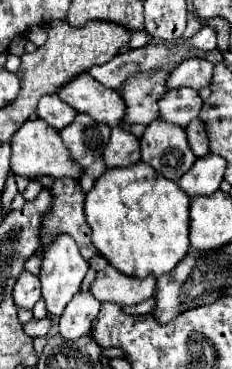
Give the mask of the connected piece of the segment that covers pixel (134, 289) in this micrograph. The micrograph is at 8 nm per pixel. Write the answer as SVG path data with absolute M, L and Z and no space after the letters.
M106 267L104 271L96 273L94 283L90 285L90 293L98 301L112 301L118 305L136 305L144 299L150 299L156 289L156 279L136 279L128 277L114 267Z

